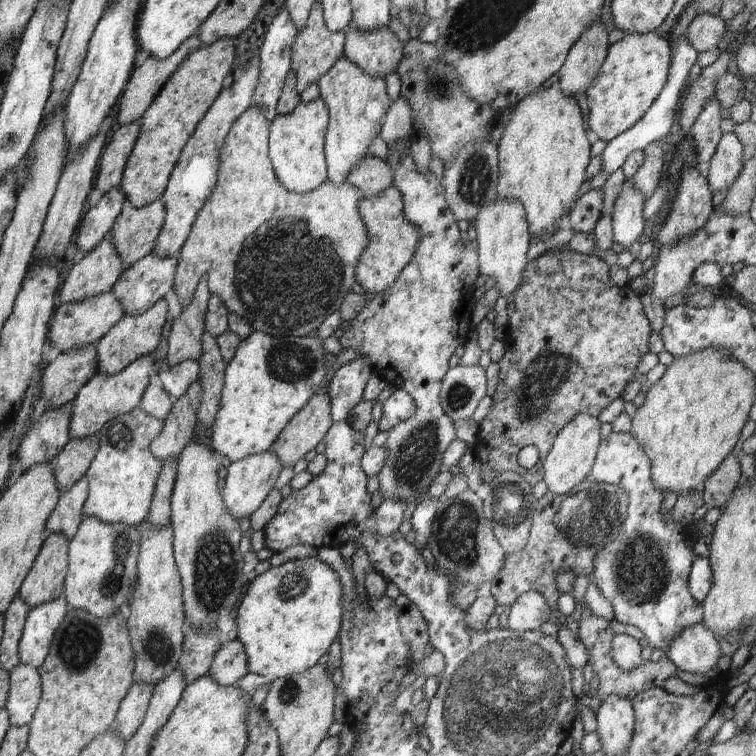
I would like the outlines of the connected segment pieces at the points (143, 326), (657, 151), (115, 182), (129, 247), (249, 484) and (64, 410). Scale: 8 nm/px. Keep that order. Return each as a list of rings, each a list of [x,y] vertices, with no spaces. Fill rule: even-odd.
[[[164,299],[159,300],[151,306],[145,313],[138,316],[124,316],[118,321],[95,345],[97,352],[97,370],[103,375],[115,375],[124,370],[130,363],[140,357],[154,354],[162,328],[166,324],[168,308]]]
[[[662,140],[644,147],[643,163],[641,168],[631,178],[635,187],[643,194],[645,202],[654,194],[660,182],[664,160],[662,150]]]
[[[139,121],[118,128],[110,142],[104,145],[100,155],[100,170],[96,178],[96,188],[105,195],[112,189],[121,186],[126,161],[134,148],[135,140],[139,135]]]
[[[128,199],[124,201],[122,212],[109,232],[122,262],[134,265],[152,252],[165,214],[166,209],[160,199],[142,208],[136,208]]]
[[[270,450],[247,456],[242,460],[231,462],[225,478],[223,491],[223,501],[228,512],[236,519],[251,516],[268,493],[274,488],[274,483],[278,478],[280,471],[283,469],[281,460]]]
[[[70,405],[50,409],[31,429],[26,429],[27,433],[16,452],[23,473],[37,464],[50,462],[70,442],[70,417]]]

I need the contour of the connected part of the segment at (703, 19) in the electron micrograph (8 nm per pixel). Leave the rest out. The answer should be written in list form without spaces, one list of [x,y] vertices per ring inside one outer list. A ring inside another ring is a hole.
[[[698,13],[689,24],[684,37],[699,53],[719,46],[728,31],[728,22],[719,15]]]

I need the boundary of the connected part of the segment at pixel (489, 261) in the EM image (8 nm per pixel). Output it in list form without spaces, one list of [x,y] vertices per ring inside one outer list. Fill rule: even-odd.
[[[496,199],[485,204],[475,216],[476,242],[481,274],[492,276],[500,290],[500,296],[506,298],[521,283],[522,272],[528,262],[526,252],[530,248],[530,229],[526,220],[525,208],[516,199]]]

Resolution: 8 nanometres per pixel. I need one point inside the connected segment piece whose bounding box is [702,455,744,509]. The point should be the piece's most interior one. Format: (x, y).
(718, 488)

